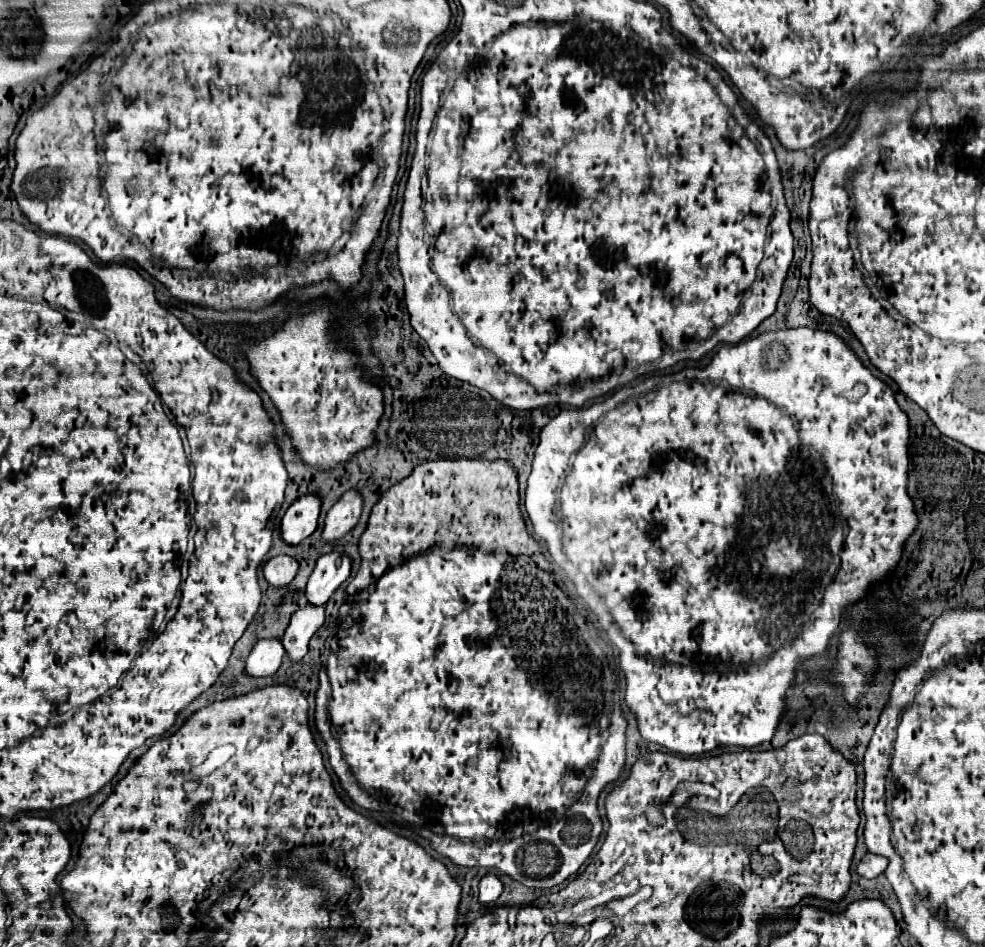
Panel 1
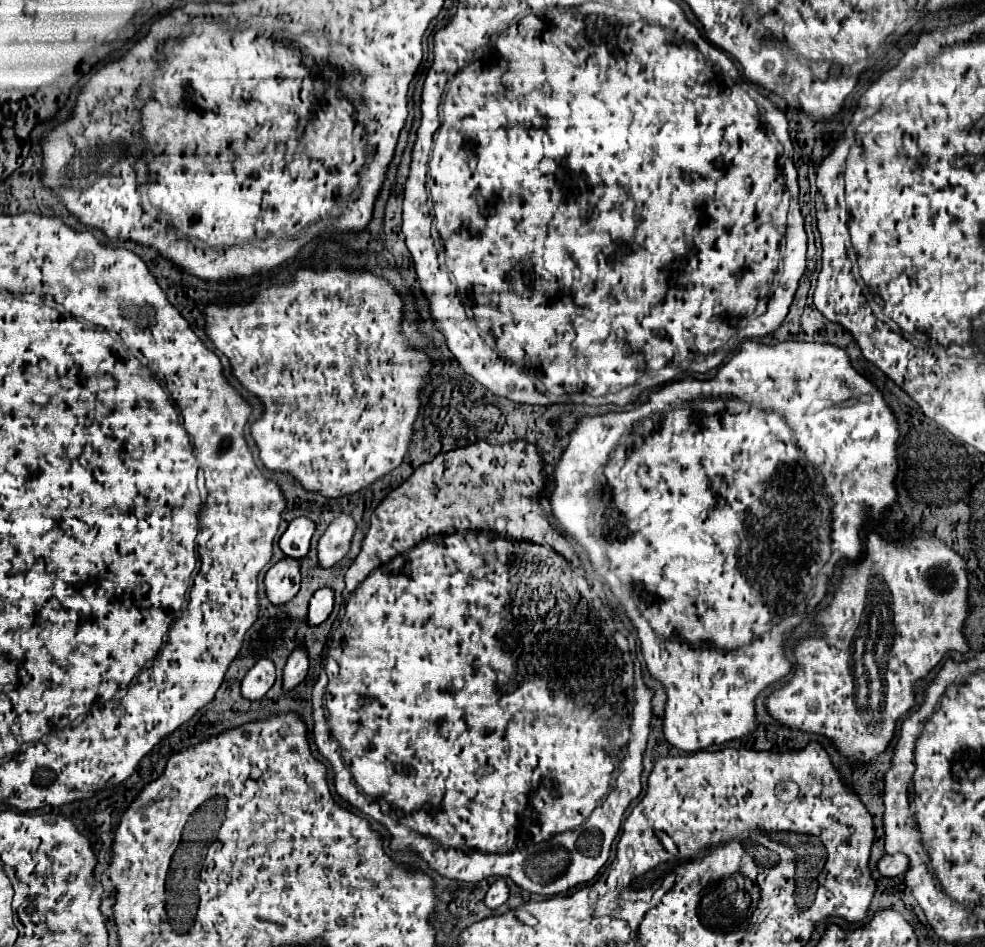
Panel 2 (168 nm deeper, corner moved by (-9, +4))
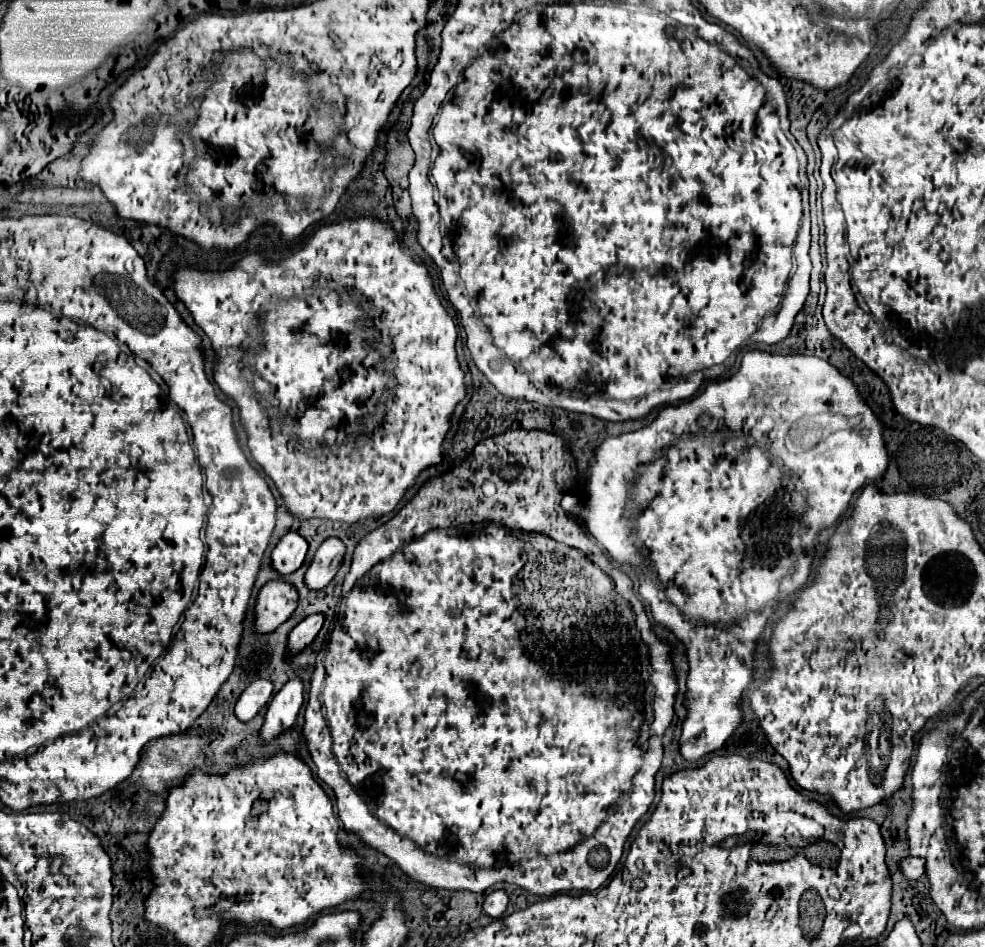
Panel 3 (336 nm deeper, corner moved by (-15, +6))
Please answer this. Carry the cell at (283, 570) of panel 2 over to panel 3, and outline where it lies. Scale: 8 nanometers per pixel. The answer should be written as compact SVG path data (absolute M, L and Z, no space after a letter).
M268 582L254 606L254 634L270 634L284 624L298 606L298 592L286 582Z

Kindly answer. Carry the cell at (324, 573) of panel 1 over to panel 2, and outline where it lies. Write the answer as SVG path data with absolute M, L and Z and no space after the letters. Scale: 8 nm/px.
M326 586L314 592L310 600L310 612L308 612L308 624L322 624L334 608L334 588Z

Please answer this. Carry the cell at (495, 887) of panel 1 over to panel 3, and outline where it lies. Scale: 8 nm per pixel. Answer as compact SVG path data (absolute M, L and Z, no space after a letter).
M494 890L484 900L484 912L490 918L500 918L508 906L508 894L504 890Z

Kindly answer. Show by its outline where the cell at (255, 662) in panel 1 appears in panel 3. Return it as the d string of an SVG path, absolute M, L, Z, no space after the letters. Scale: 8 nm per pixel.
M268 680L252 682L236 702L236 708L234 708L236 718L240 718L240 722L250 722L270 702L272 690L274 686Z

